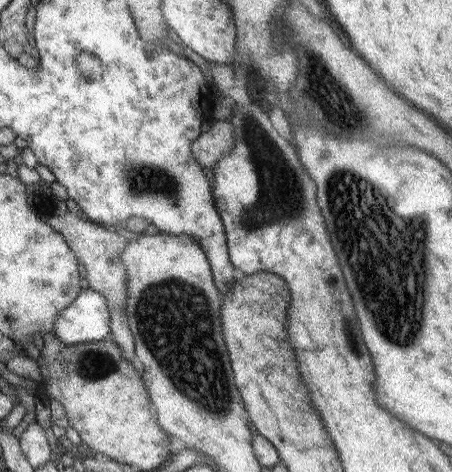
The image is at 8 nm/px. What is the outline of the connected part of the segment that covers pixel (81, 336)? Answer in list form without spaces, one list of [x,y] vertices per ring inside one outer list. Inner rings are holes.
[[[82,289],[68,308],[56,316],[52,333],[66,345],[109,339],[106,304],[97,291]]]

